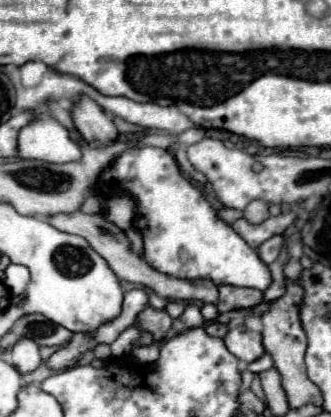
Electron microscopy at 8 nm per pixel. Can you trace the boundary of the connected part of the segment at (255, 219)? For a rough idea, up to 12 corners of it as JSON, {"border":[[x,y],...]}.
{"border":[[251,201],[245,209],[249,223],[261,223],[269,217],[265,201]]}

